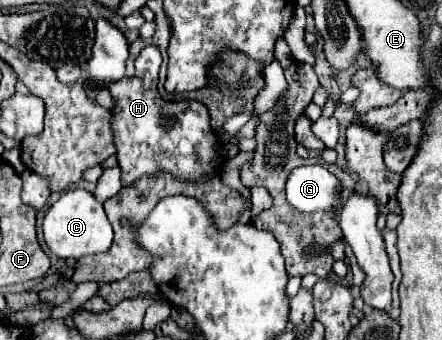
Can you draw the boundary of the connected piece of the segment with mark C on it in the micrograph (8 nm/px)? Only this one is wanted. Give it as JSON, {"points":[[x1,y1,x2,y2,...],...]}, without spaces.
{"points":[[69,190,65,192,45,214,43,236,47,248,59,258,81,258,85,254,107,252,113,242,113,228,107,220,103,204,93,198,87,190]]}

